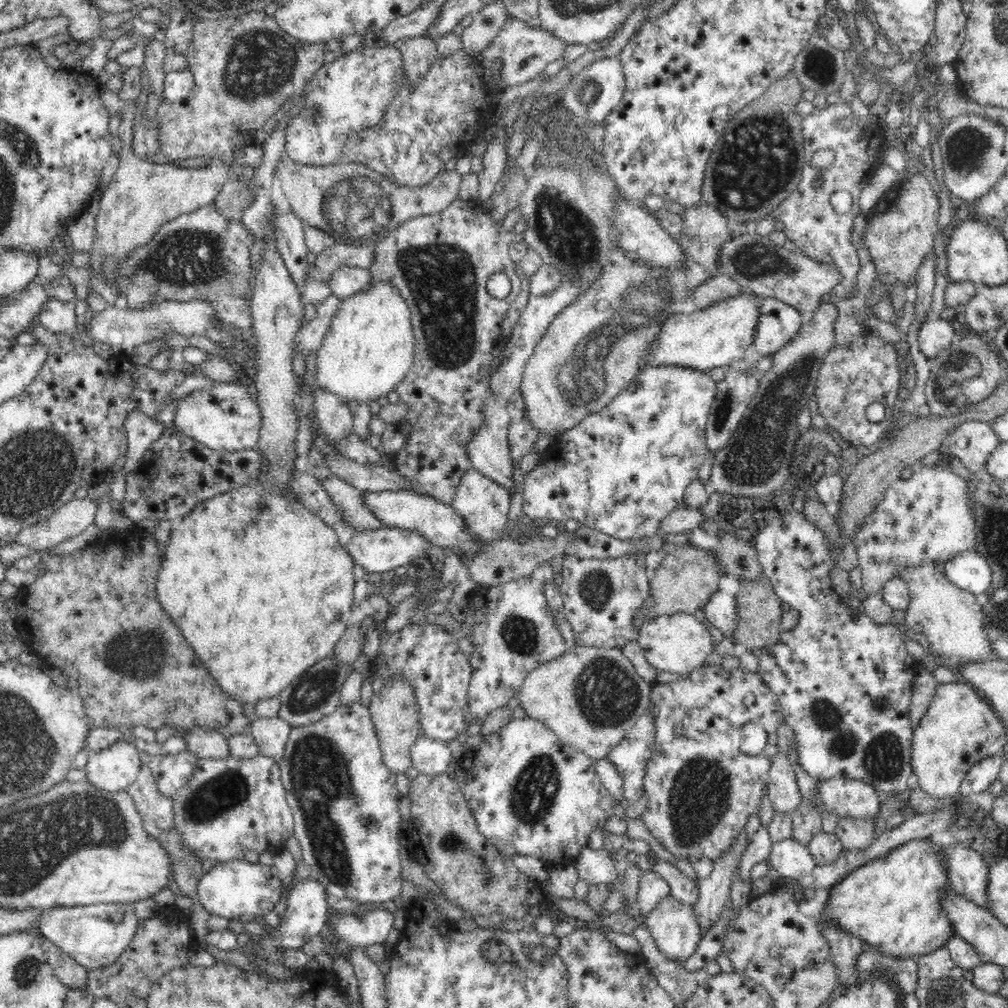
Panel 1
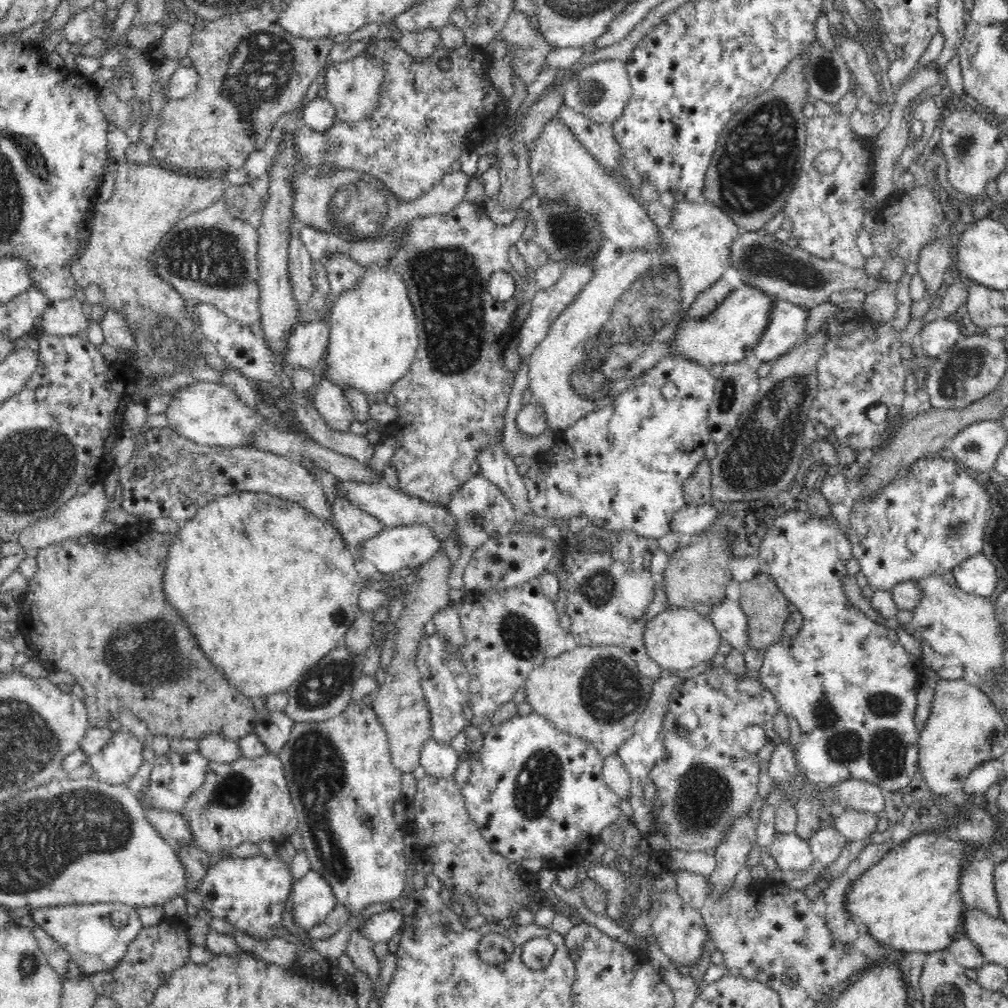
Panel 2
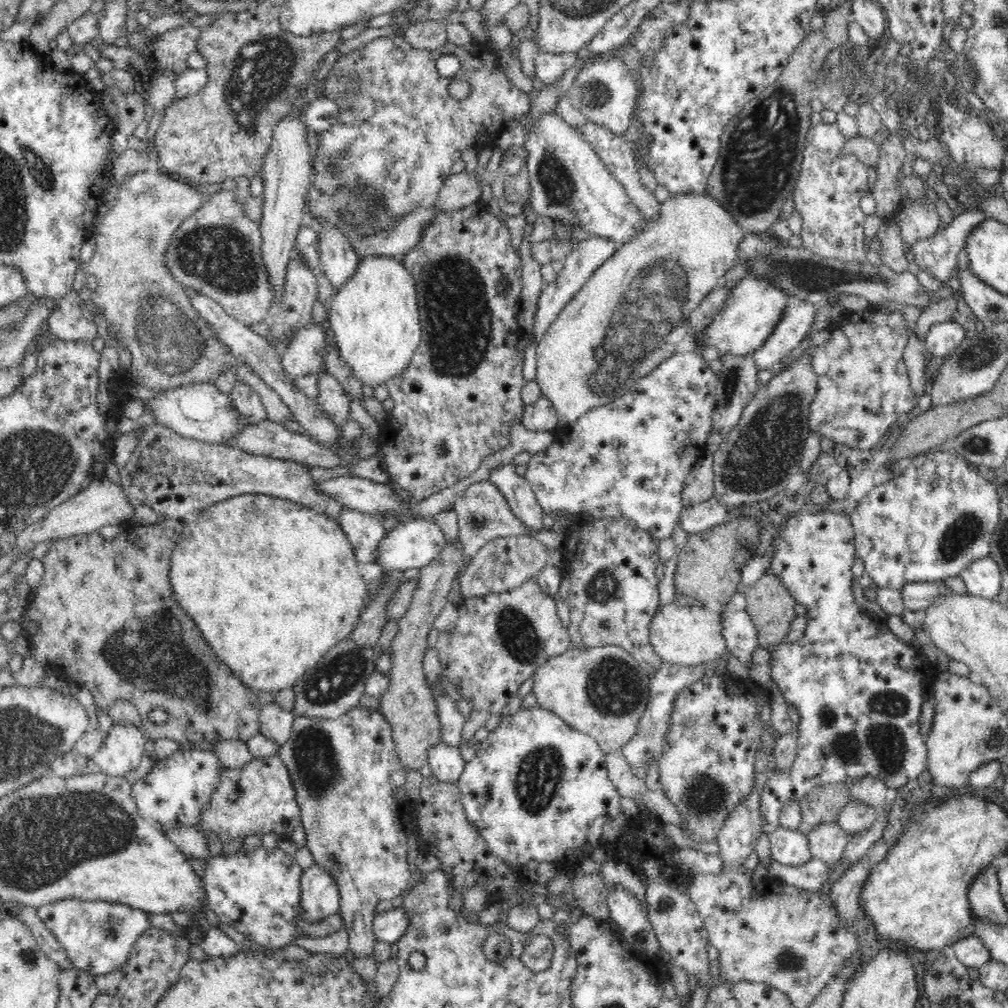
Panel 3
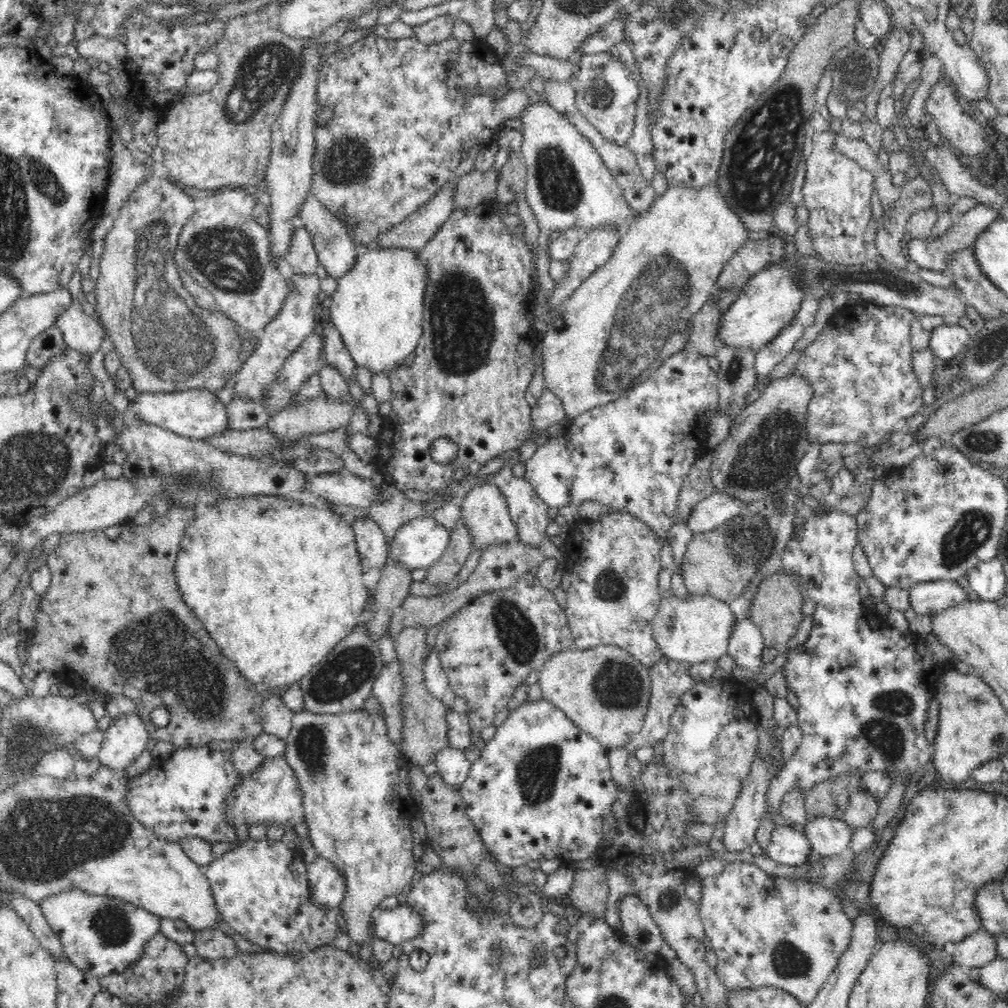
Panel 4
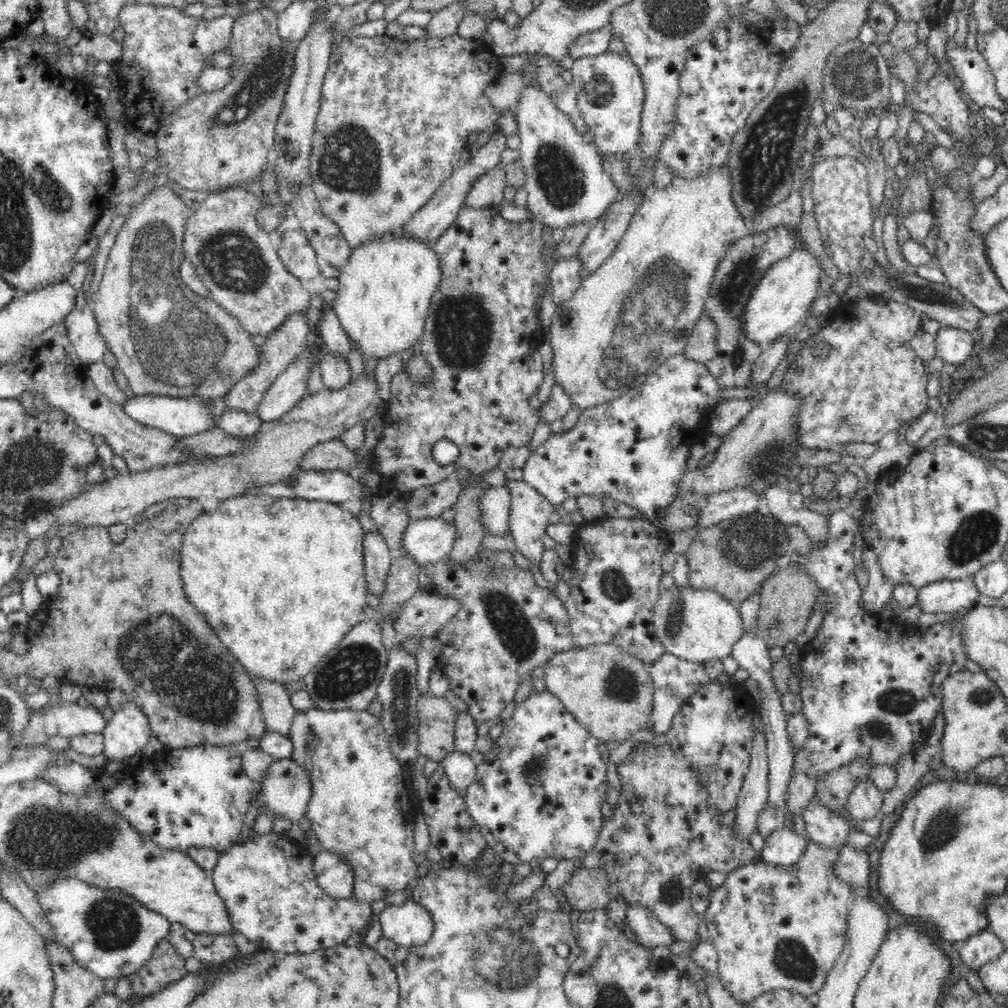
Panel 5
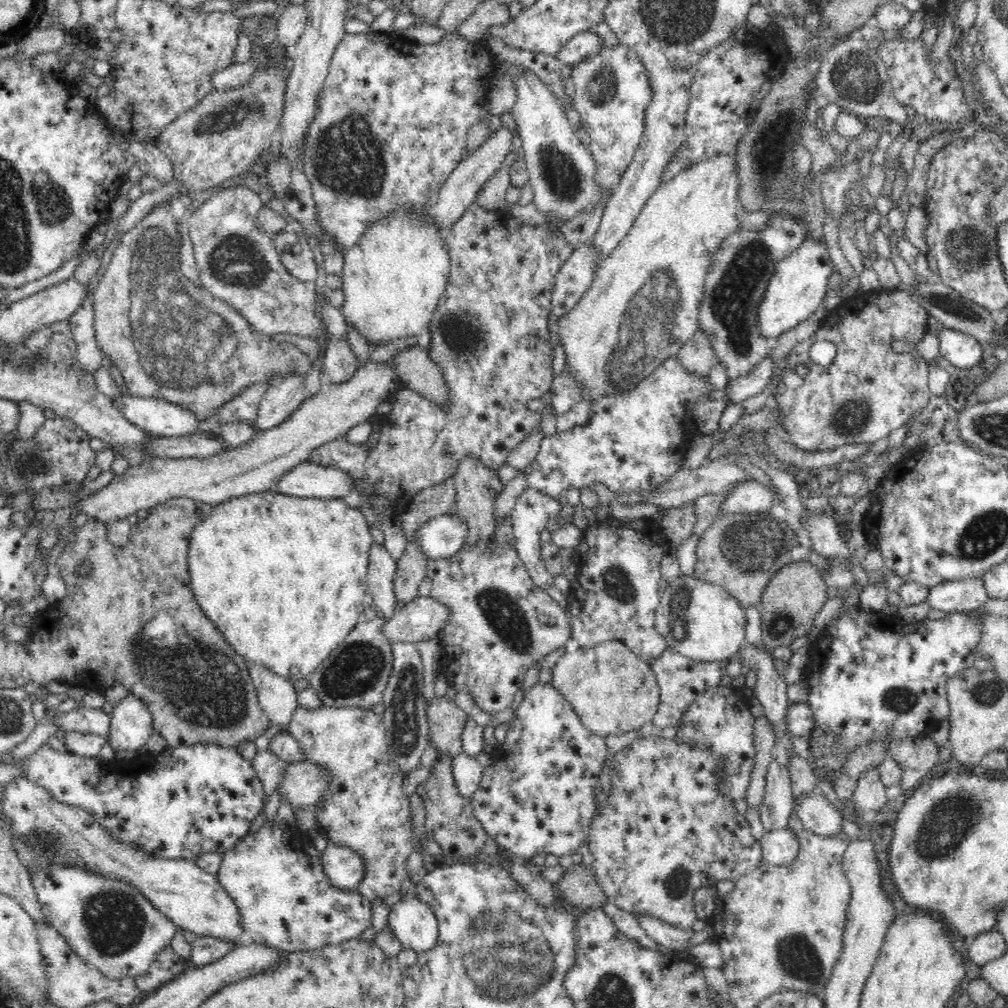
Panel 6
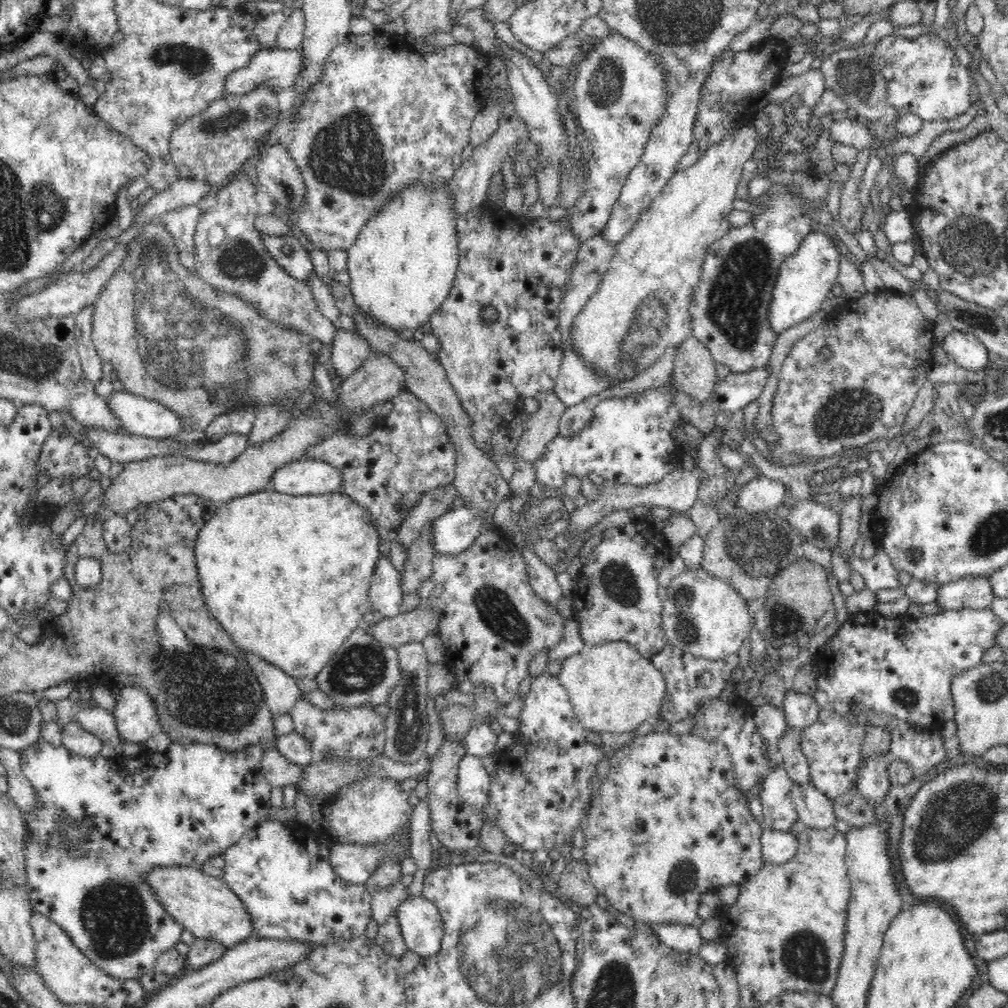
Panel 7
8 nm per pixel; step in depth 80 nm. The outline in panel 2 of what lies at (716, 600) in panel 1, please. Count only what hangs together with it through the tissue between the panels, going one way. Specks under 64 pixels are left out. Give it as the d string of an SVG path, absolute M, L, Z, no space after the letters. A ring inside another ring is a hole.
M724 598L712 606L709 619L718 629L721 638L729 642L734 649L746 646L748 642L748 621L736 600Z

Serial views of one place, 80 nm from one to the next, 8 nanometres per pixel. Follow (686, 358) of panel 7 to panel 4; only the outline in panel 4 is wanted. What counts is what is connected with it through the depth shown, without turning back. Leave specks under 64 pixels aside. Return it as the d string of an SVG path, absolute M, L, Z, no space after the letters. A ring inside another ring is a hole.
M712 298L691 318L691 333L689 341L697 348L698 353L708 356L716 356L718 350L717 332L721 315L718 305Z

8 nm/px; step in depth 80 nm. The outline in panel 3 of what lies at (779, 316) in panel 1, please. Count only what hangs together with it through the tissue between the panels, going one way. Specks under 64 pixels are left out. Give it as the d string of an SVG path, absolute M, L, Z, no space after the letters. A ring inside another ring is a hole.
M792 297L781 314L779 323L765 343L754 352L756 366L761 369L774 369L782 358L796 348L809 333L814 322L816 304Z

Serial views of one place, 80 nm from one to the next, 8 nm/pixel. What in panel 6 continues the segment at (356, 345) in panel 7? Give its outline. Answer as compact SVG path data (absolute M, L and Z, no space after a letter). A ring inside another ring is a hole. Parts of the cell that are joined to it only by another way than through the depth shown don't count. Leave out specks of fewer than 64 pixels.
M332 340L323 347L321 370L328 383L342 384L348 382L358 370L356 357L348 340Z

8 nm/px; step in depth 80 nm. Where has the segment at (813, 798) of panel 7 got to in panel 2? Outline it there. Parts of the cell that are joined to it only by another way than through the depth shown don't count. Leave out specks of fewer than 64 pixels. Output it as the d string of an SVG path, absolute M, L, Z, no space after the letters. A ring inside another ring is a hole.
M834 826L820 828L810 836L808 842L815 860L825 867L829 867L848 844L845 836Z

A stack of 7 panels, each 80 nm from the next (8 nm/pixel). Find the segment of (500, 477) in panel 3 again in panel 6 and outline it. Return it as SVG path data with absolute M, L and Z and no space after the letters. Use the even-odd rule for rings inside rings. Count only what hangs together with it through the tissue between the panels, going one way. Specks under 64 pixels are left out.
M529 487L520 493L517 499L513 507L514 511L510 513L516 538L515 549L537 587L541 588L541 590L546 590L549 586L554 585L555 578L547 571L546 565L542 560L540 534L542 534L542 530L548 528L550 518L559 515L564 502L561 499L550 498L547 494L540 493L538 490Z

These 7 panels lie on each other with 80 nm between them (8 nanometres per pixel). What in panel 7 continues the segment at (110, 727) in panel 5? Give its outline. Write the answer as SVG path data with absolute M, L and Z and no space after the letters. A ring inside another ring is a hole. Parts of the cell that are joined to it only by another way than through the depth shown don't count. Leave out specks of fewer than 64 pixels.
M139 684L122 688L116 700L113 714L123 742L143 744L160 730L154 701Z

